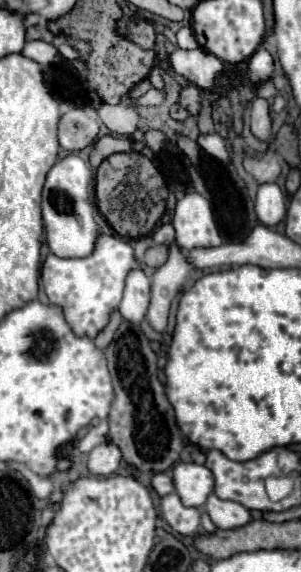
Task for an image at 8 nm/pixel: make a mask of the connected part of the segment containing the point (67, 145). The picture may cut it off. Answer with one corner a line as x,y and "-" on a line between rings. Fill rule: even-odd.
76,107
66,115
62,115
58,125
58,139
60,139
60,145
68,151
82,151
96,141
98,129
100,129
100,123
84,109

